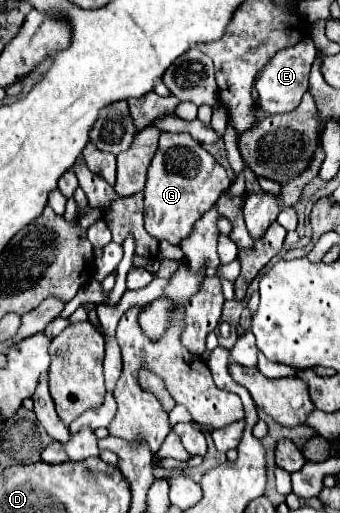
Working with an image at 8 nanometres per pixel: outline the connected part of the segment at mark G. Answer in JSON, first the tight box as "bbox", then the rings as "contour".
{"bbox":[145,133,231,245],"contour":[[[161,133],[145,185],[145,229],[159,241],[179,245],[191,227],[231,185],[225,169],[189,133]]]}

